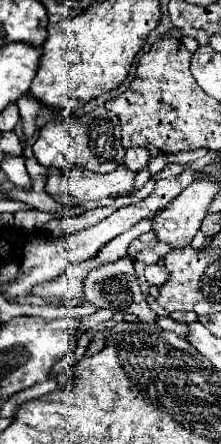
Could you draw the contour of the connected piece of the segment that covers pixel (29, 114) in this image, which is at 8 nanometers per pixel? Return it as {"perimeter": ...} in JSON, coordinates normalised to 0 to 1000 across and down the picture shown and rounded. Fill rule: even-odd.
{"perimeter":[[[136,214],[100,216],[81,227],[90,259],[104,268],[104,297],[118,315],[145,311],[158,293],[158,266],[186,245],[186,232],[145,221]]]}

